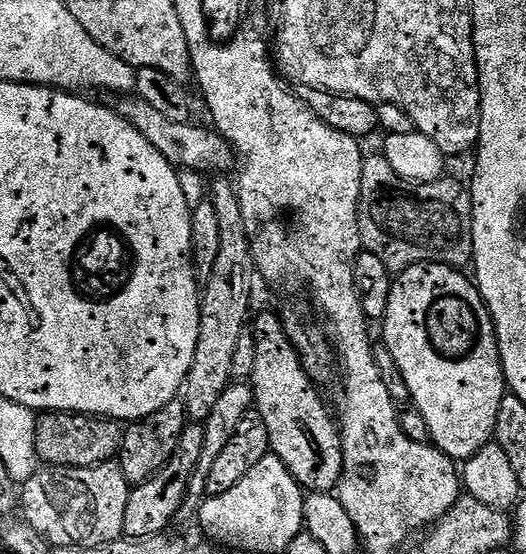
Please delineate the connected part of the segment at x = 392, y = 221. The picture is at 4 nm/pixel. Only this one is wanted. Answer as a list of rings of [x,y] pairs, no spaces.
[[[367,155],[362,161],[358,203],[358,225],[362,246],[365,251],[376,254],[376,258],[380,258],[380,262],[384,262],[384,266],[392,274],[407,271],[416,264],[449,264],[451,268],[465,269],[474,258],[473,209],[465,183],[443,178],[431,184],[410,184],[407,180],[401,180],[396,170],[388,166],[385,155]]]

